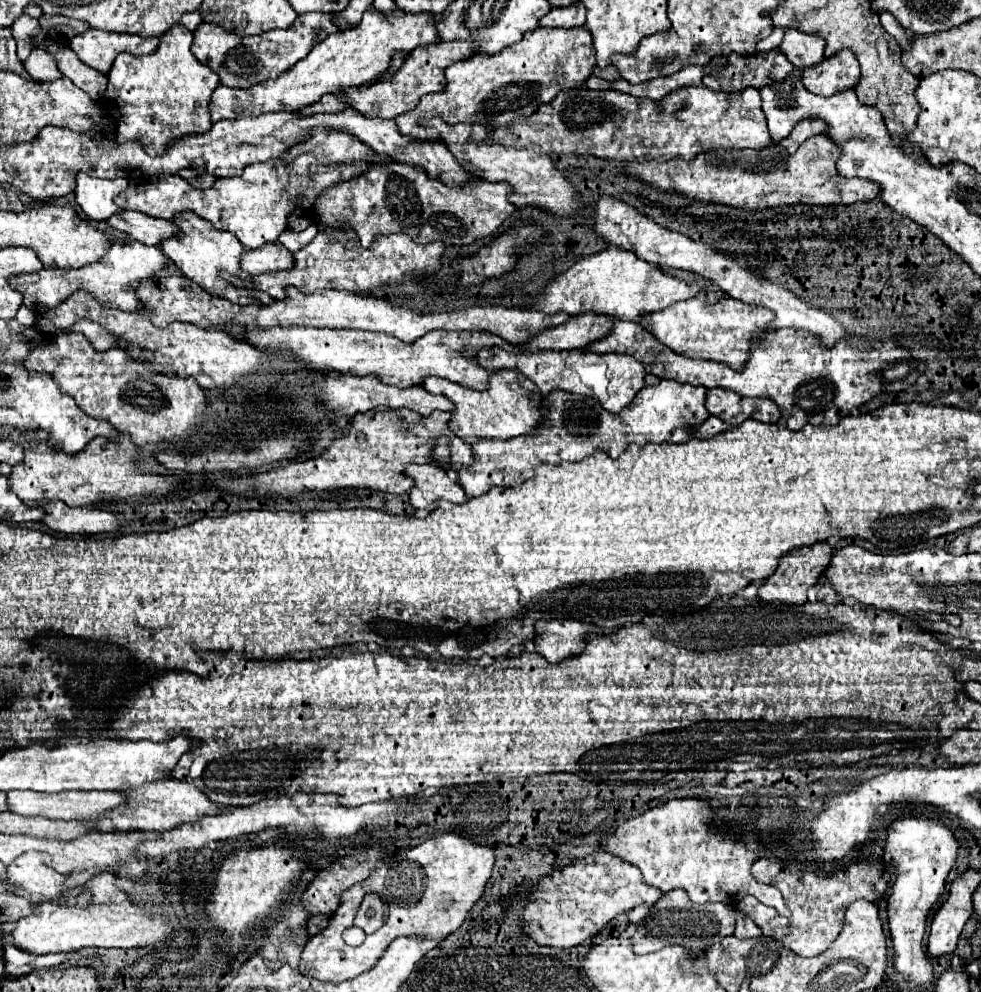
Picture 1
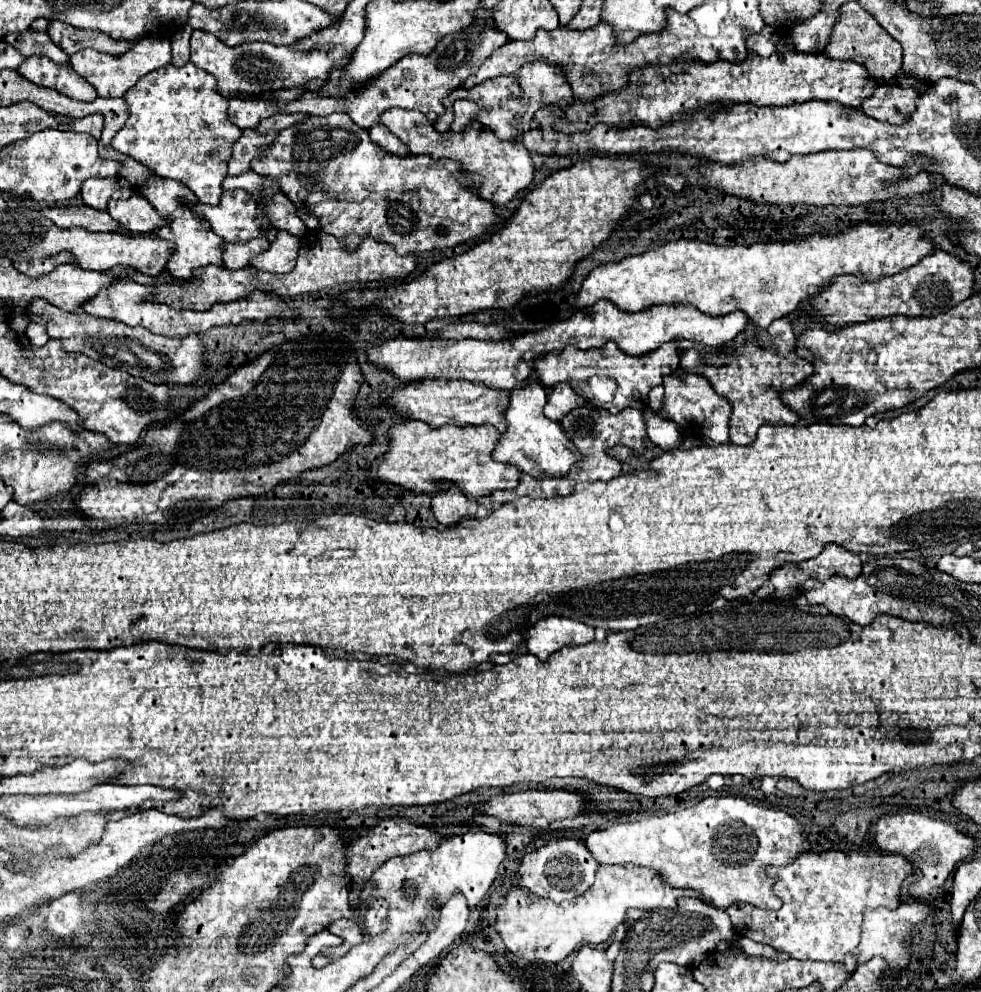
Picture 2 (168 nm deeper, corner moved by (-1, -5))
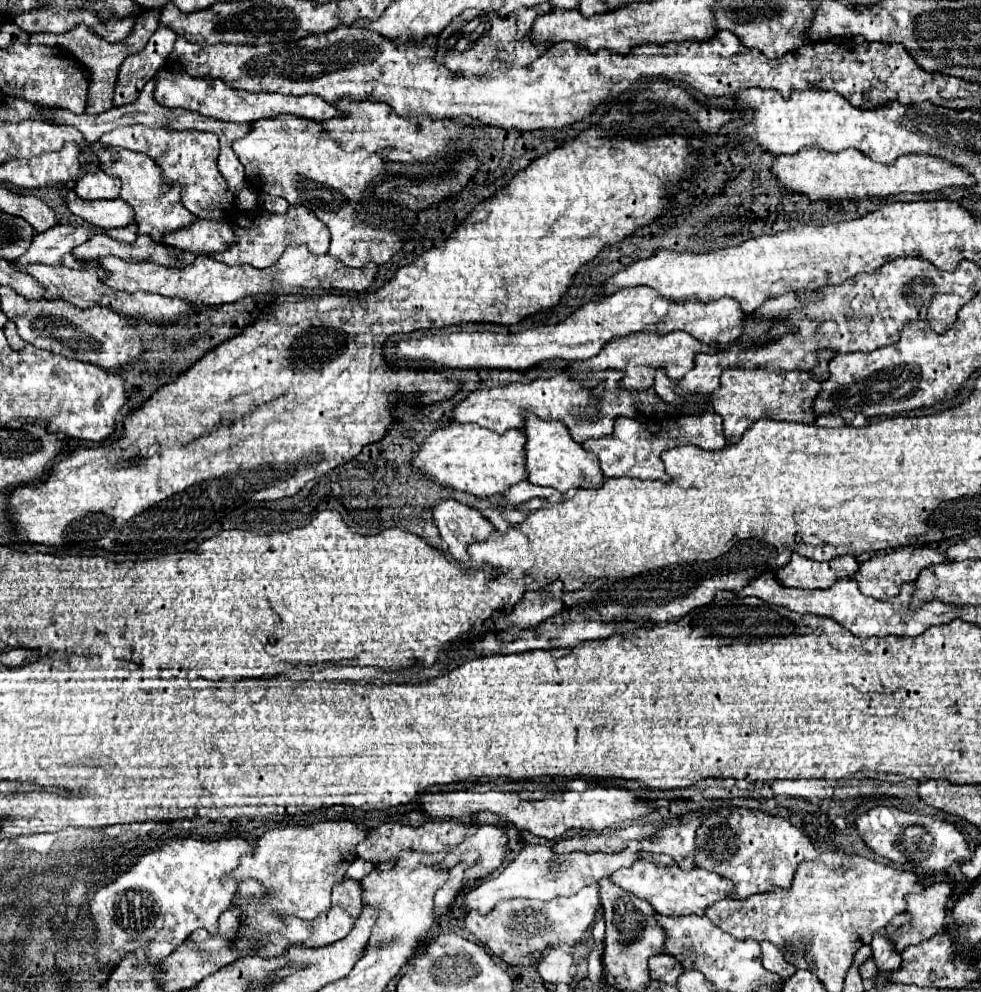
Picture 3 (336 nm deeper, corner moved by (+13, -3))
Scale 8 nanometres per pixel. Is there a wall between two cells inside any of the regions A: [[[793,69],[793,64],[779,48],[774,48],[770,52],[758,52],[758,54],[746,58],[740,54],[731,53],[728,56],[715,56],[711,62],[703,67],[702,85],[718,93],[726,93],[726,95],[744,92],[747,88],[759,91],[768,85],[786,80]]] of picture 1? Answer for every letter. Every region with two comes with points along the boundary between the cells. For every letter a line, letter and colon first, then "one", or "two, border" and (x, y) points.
A: one

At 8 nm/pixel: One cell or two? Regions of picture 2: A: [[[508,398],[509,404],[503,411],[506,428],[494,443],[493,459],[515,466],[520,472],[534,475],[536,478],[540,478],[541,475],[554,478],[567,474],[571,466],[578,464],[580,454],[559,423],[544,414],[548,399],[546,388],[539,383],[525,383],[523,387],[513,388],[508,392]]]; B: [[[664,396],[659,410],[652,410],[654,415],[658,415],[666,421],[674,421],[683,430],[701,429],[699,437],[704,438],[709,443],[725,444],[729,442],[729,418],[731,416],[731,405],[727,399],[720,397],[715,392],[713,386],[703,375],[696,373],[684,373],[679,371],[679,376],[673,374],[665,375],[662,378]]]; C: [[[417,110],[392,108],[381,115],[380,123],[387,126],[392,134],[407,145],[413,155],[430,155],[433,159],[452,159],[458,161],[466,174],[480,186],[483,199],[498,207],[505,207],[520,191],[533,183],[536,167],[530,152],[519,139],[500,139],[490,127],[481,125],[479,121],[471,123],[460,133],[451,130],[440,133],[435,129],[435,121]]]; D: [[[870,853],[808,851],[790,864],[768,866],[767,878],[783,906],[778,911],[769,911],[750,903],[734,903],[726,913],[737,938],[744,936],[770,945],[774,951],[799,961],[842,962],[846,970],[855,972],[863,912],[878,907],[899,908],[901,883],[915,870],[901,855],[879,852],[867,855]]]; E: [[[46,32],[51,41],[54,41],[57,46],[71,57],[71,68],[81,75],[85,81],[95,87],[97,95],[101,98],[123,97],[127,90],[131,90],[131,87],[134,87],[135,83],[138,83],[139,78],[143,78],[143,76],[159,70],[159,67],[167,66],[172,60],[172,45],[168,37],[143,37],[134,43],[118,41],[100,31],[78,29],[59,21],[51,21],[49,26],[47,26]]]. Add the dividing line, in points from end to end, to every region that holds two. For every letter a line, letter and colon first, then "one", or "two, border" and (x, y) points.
A: one
B: one
C: one
D: one
E: two, border (133, 43), (125, 52), (116, 55), (90, 47), (76, 50), (69, 55)

